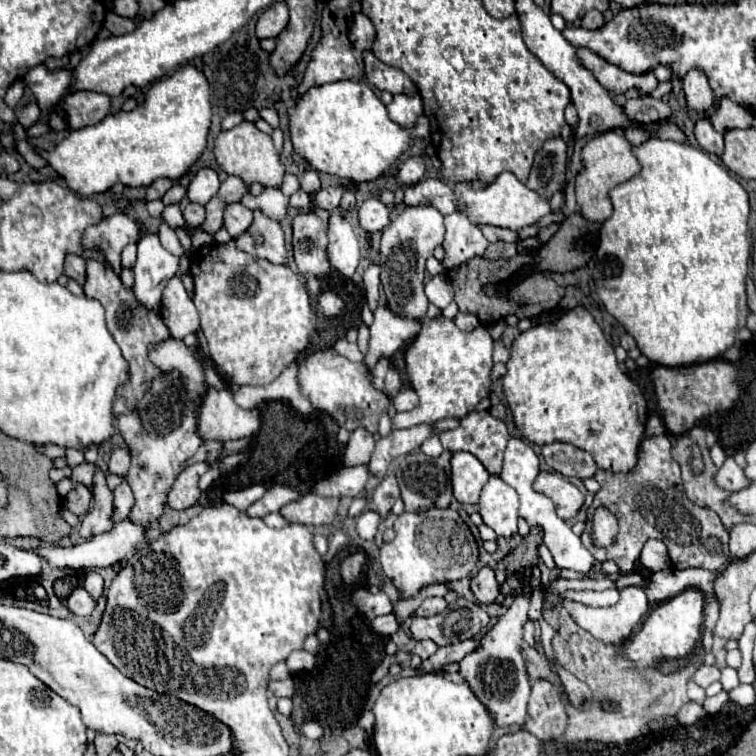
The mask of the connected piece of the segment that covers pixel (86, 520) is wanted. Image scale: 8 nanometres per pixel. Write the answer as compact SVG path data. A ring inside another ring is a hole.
M96 470L94 474L94 506L92 510L80 520L78 532L82 538L90 538L90 536L98 536L108 532L114 522L112 522L112 490L106 486L106 474L102 470Z

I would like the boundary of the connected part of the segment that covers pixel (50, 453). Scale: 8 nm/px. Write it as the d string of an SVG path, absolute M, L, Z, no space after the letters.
M46 445L46 446L34 446L38 452L48 456L50 459L55 460L57 458L62 458L65 456L65 448L56 445Z

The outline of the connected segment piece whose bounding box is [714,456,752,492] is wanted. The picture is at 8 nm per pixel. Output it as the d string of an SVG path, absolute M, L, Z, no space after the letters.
M728 456L728 458L724 460L724 464L718 468L714 480L716 480L718 488L722 488L722 490L730 490L730 492L734 492L734 490L742 490L742 488L746 488L746 486L752 482L752 480L748 480L748 478L744 476L742 468L734 462L732 456Z

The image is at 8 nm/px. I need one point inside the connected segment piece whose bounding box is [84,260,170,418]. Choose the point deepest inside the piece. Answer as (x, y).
(135, 330)

